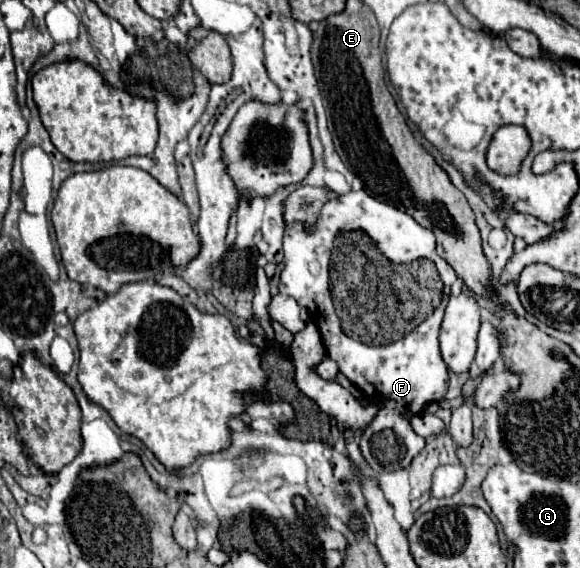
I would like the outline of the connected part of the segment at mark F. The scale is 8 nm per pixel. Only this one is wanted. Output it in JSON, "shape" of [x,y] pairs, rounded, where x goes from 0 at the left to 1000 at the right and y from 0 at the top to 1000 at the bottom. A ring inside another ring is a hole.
{"shape":[[[603,336],[590,347],[572,347],[548,375],[545,393],[531,403],[524,393],[507,389],[493,400],[490,410],[490,474],[483,484],[483,516],[500,519],[514,530],[517,540],[528,540],[545,569],[555,604],[569,632],[576,632],[586,653],[628,692],[634,706],[655,713],[655,724],[631,752],[621,769],[621,794],[634,819],[645,829],[683,829],[697,826],[710,815],[710,808],[731,790],[731,769],[717,766],[703,745],[707,731],[721,731],[731,717],[745,706],[766,702],[772,688],[772,646],[755,614],[755,583],[769,544],[769,523],[776,519],[776,505],[786,495],[786,477],[752,445],[752,421],[748,410],[724,393],[717,393],[707,379],[686,371],[676,361],[641,350],[628,336]],[[590,400],[624,400],[631,414],[645,414],[652,421],[652,435],[672,449],[672,456],[724,456],[738,452],[755,470],[755,481],[766,495],[766,526],[762,540],[748,548],[734,569],[724,569],[707,590],[676,604],[676,607],[631,607],[607,593],[600,593],[590,576],[586,562],[576,548],[569,509],[566,509],[566,467],[569,467],[569,435],[576,431],[576,414],[590,407]],[[662,755],[679,759],[679,766],[693,776],[693,783],[679,783],[676,790],[645,790],[641,769]]]}

